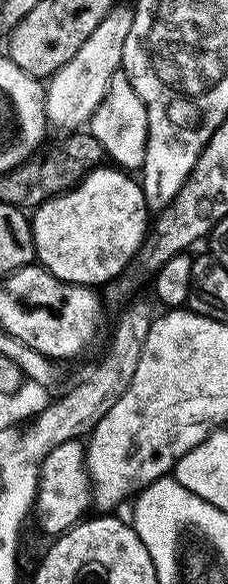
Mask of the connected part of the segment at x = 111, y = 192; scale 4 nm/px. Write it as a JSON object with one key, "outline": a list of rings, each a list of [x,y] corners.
{"outline":[[[100,168],[97,170],[92,170],[90,174],[86,174],[83,181],[79,183],[78,186],[74,186],[72,190],[66,190],[64,194],[59,194],[55,198],[51,198],[48,202],[42,202],[40,206],[34,207],[33,217],[31,218],[31,231],[33,232],[33,240],[35,241],[35,256],[38,265],[43,266],[48,270],[53,276],[57,276],[63,282],[72,282],[74,286],[90,286],[92,288],[99,288],[102,282],[107,282],[106,284],[111,284],[116,281],[124,273],[123,270],[127,265],[134,263],[136,261],[139,245],[143,243],[143,239],[147,237],[147,232],[149,229],[149,214],[147,218],[147,213],[149,213],[149,207],[145,196],[143,195],[142,185],[138,181],[135,182],[130,173],[124,172],[119,168]]]}

